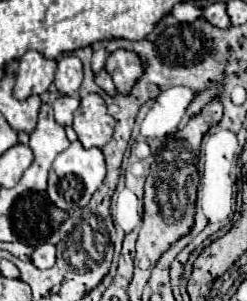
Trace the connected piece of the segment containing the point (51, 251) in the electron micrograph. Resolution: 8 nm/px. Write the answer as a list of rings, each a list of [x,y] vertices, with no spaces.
[[[43,243],[35,249],[35,253],[31,255],[31,261],[39,267],[39,269],[49,269],[55,265],[55,245],[51,243]]]

